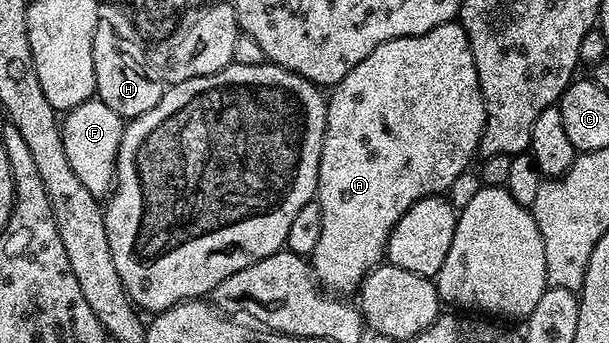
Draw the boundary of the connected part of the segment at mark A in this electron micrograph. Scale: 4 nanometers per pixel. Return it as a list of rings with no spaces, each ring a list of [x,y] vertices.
[[[456,21],[438,25],[421,35],[402,37],[378,45],[378,49],[374,49],[374,53],[370,53],[370,57],[358,61],[358,65],[354,65],[354,69],[350,69],[350,73],[346,73],[346,77],[342,77],[342,81],[331,88],[327,100],[326,129],[322,141],[322,153],[318,165],[318,185],[316,186],[318,202],[322,209],[322,237],[318,237],[318,245],[314,245],[310,256],[310,266],[312,274],[316,277],[316,282],[325,291],[335,293],[340,297],[348,297],[351,291],[353,294],[359,288],[364,278],[368,276],[368,272],[385,262],[388,238],[394,225],[406,213],[406,209],[410,209],[410,205],[414,205],[420,199],[428,199],[431,195],[443,196],[450,189],[450,185],[454,185],[454,177],[458,177],[463,171],[467,171],[473,166],[472,158],[477,158],[480,150],[480,138],[486,125],[486,109],[484,108],[484,98],[480,92],[478,69],[474,65],[474,57],[470,53],[468,34]]]

